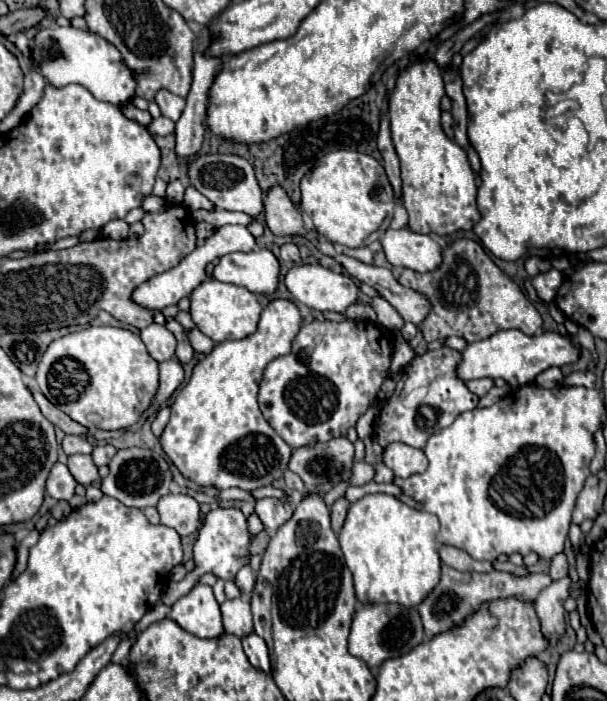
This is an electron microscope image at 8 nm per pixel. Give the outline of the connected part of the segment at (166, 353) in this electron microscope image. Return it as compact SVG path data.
M150 324L144 330L140 330L140 338L148 348L148 354L158 360L172 360L174 358L174 350L176 350L176 338L172 336L172 332L168 332L168 328L160 326L160 324Z

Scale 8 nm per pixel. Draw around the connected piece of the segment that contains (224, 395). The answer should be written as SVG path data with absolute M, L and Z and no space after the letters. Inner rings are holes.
M274 300L262 310L262 318L258 322L258 330L244 340L228 340L214 346L214 350L202 358L188 384L174 396L170 404L170 422L160 436L162 450L172 460L172 464L180 470L184 478L194 482L196 486L212 486L218 490L226 488L242 488L256 490L262 486L270 486L274 480L282 476L292 456L292 448L276 434L276 430L264 420L258 406L258 384L262 380L262 372L270 360L276 356L284 356L290 352L292 338L300 330L300 310L290 300Z

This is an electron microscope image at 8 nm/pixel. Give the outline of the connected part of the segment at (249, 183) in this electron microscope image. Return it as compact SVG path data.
M226 154L198 156L198 158L188 162L188 176L190 176L190 184L196 190L200 190L216 208L244 212L252 218L256 218L264 210L262 190L256 184L254 170L252 170L250 162L240 158L240 156L230 156L230 154L228 156Z

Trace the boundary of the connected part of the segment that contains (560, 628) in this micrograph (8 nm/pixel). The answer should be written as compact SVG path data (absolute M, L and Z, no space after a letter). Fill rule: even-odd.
M564 576L560 580L554 580L550 586L546 586L538 600L536 600L536 612L542 624L542 632L556 642L564 634L564 600L570 596L572 580L570 576Z

